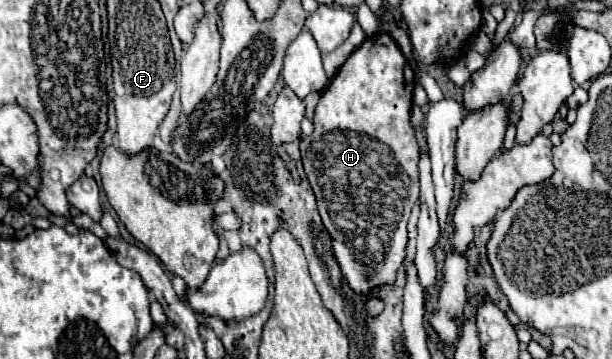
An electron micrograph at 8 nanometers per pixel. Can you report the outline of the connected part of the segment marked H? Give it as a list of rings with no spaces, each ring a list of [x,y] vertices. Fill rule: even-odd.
[[[380,31],[368,37],[338,73],[330,79],[328,87],[314,113],[314,131],[300,139],[300,153],[306,177],[314,191],[318,211],[326,231],[332,237],[332,251],[340,265],[342,277],[348,287],[364,297],[368,315],[380,315],[384,301],[372,295],[374,289],[394,285],[396,273],[404,263],[406,249],[406,223],[414,203],[418,201],[418,143],[414,131],[410,131],[410,107],[412,107],[414,71],[392,35]]]

